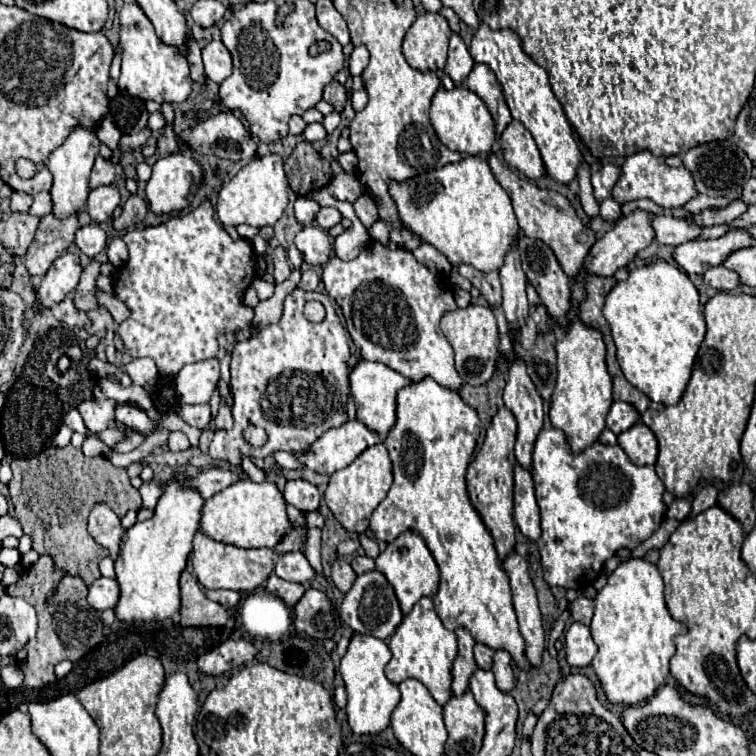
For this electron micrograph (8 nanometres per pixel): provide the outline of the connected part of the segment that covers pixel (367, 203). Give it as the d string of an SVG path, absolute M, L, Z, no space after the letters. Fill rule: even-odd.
M367 194L359 196L353 206L355 206L355 214L359 216L359 220L363 222L365 228L369 228L373 222L377 222L379 216L377 216L377 212L375 212L375 202L373 202L371 196L367 196Z

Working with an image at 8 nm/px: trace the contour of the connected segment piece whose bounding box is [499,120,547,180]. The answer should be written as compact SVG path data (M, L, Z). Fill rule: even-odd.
M513 120L499 138L499 146L503 150L507 164L517 168L527 178L537 180L547 176L543 158L539 156L539 148L533 136L527 132L527 128L523 128L523 124Z

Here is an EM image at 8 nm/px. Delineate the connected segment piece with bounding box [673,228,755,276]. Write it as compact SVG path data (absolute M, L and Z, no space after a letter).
M739 228L715 240L697 240L679 244L673 248L673 260L687 274L701 276L709 268L719 266L723 262L723 256L729 256L735 248L747 248L747 246L755 246L755 240L751 240L751 236L747 236L747 232Z

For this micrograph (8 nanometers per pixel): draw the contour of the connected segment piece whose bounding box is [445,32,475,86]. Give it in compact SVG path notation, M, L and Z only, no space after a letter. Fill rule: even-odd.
M451 34L451 42L449 42L449 58L447 58L447 66L445 66L445 74L453 78L453 82L459 86L467 80L467 76L471 74L475 62L465 46L465 42L461 40L459 34Z

